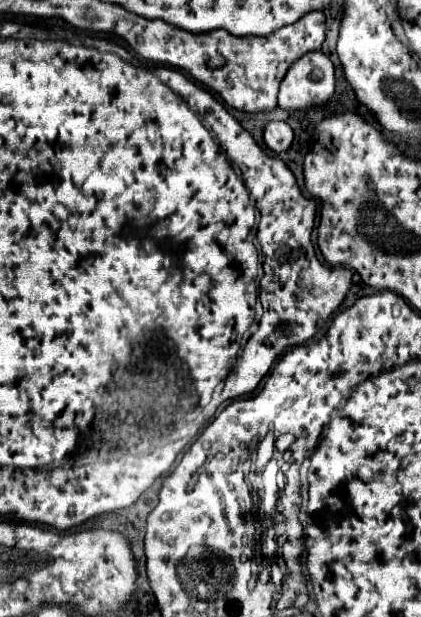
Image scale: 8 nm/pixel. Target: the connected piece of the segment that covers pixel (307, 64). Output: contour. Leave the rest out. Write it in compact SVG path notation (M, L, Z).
M313 51L301 57L287 71L281 81L279 107L283 111L303 111L309 107L321 107L335 93L335 73L331 59Z

